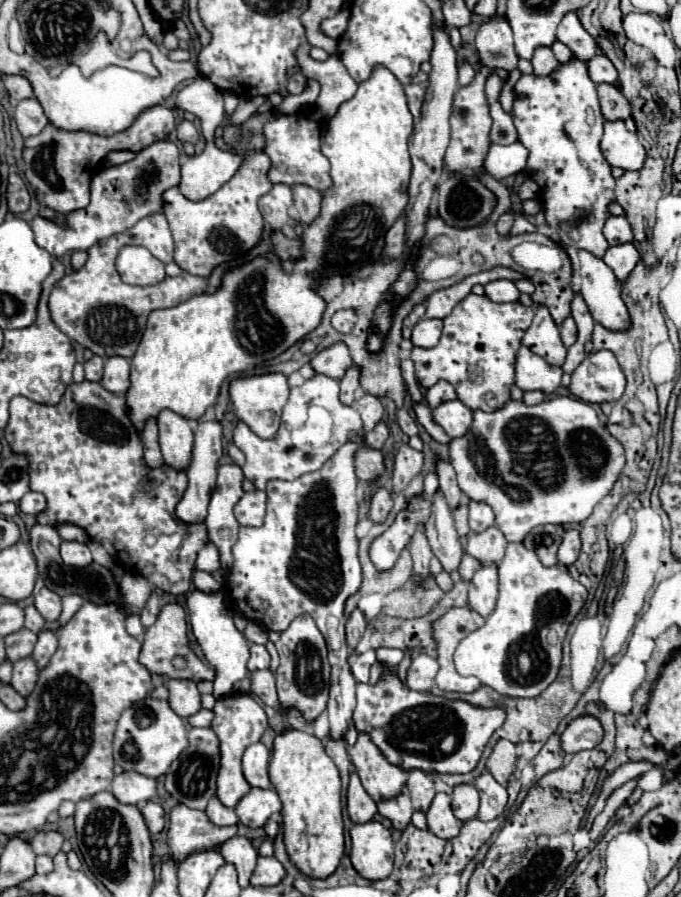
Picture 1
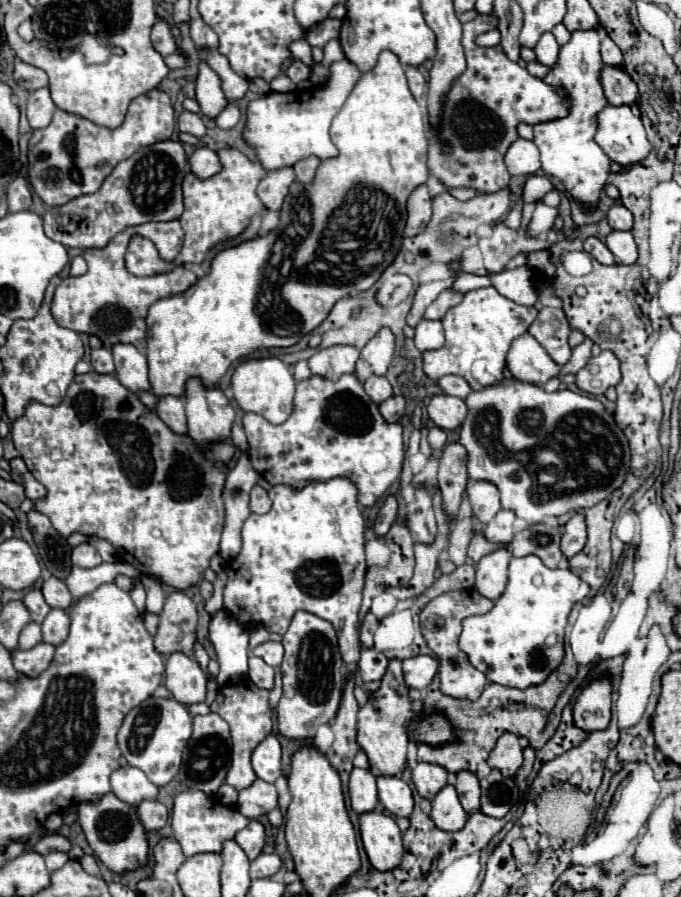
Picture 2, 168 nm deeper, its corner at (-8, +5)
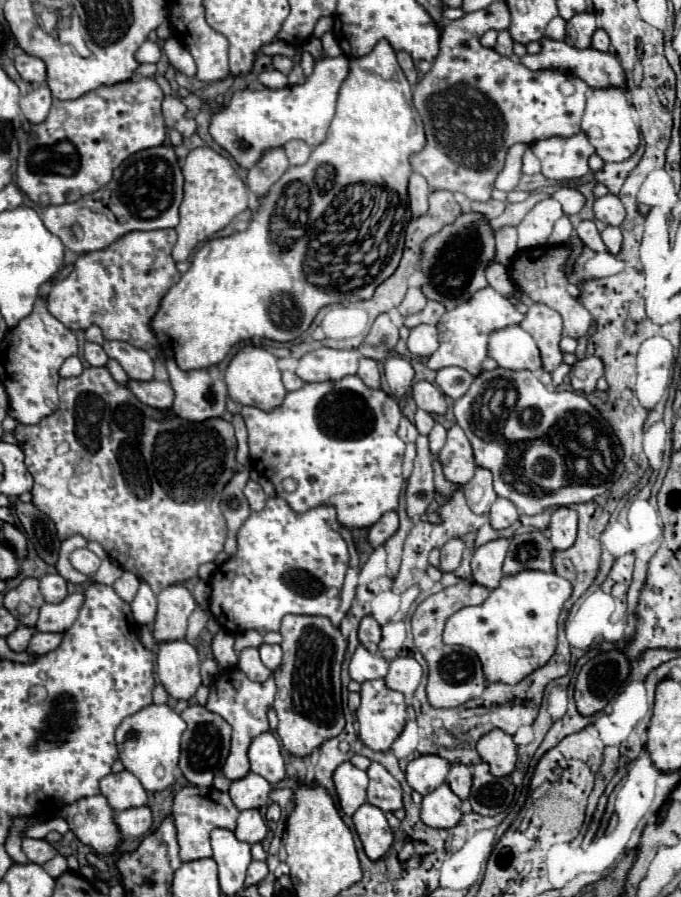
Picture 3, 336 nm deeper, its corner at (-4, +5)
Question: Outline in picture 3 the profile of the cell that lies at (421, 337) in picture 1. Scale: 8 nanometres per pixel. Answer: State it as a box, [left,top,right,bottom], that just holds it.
[407,325,439,355]

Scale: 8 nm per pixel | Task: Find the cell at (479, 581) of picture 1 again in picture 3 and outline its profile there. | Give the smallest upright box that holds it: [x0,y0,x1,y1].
[471,539,509,589]

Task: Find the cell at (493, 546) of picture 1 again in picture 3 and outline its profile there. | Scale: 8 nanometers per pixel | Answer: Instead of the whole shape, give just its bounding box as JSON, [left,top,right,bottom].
[489,497,519,529]

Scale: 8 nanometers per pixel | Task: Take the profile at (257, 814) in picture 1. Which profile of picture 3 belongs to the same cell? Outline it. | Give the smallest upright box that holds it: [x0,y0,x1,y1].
[229,773,271,811]

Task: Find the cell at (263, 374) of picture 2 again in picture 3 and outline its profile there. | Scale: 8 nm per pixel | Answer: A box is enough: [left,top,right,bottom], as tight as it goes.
[225,345,287,411]

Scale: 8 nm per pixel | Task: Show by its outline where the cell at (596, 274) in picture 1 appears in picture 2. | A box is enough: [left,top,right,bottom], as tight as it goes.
[583,237,615,265]

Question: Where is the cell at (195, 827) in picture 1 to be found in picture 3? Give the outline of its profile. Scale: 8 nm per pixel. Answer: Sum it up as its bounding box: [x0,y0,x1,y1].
[173,785,237,861]

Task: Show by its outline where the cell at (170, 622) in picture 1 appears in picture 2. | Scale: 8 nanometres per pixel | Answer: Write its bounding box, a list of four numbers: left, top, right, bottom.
[155,591,198,657]

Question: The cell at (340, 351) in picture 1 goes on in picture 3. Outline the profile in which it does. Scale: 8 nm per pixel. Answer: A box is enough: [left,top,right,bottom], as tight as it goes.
[297,347,359,383]

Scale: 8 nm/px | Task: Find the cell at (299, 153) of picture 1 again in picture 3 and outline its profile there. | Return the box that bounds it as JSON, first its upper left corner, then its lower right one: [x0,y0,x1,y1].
[209,57,347,169]

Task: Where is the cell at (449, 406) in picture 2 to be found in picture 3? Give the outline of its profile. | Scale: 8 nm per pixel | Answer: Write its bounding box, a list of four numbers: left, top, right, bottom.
[413,381,447,415]

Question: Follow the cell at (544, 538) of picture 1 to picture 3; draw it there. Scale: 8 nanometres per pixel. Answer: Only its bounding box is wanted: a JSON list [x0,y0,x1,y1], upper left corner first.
[503,531,551,575]

